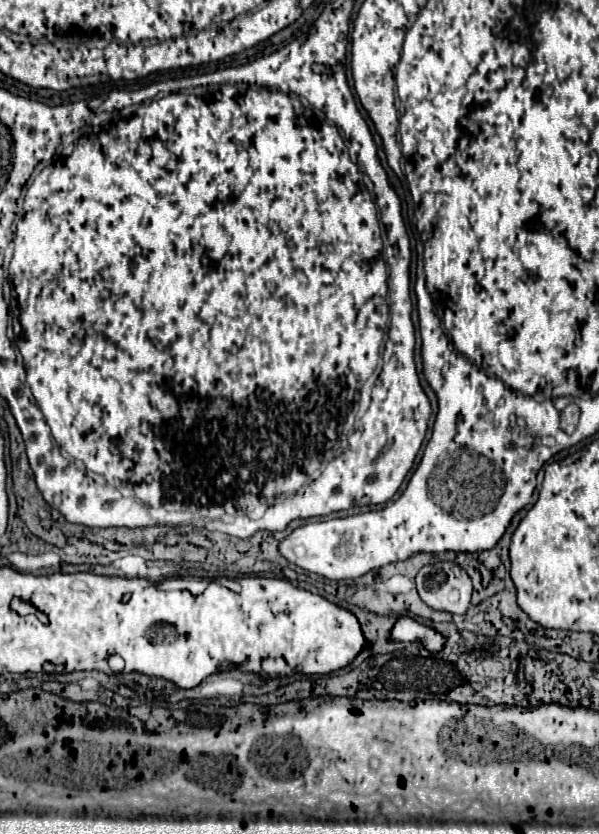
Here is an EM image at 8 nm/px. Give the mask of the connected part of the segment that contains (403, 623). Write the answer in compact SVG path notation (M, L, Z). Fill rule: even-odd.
M398 617L394 627L390 629L390 639L392 641L422 641L424 645L428 645L432 653L440 651L444 645L444 639L440 633L432 631L430 627L418 623L412 617Z

